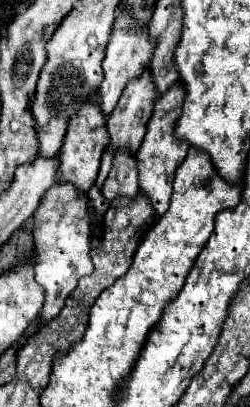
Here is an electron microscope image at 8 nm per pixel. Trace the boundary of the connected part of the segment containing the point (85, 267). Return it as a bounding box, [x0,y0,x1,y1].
[31,184,93,326]

